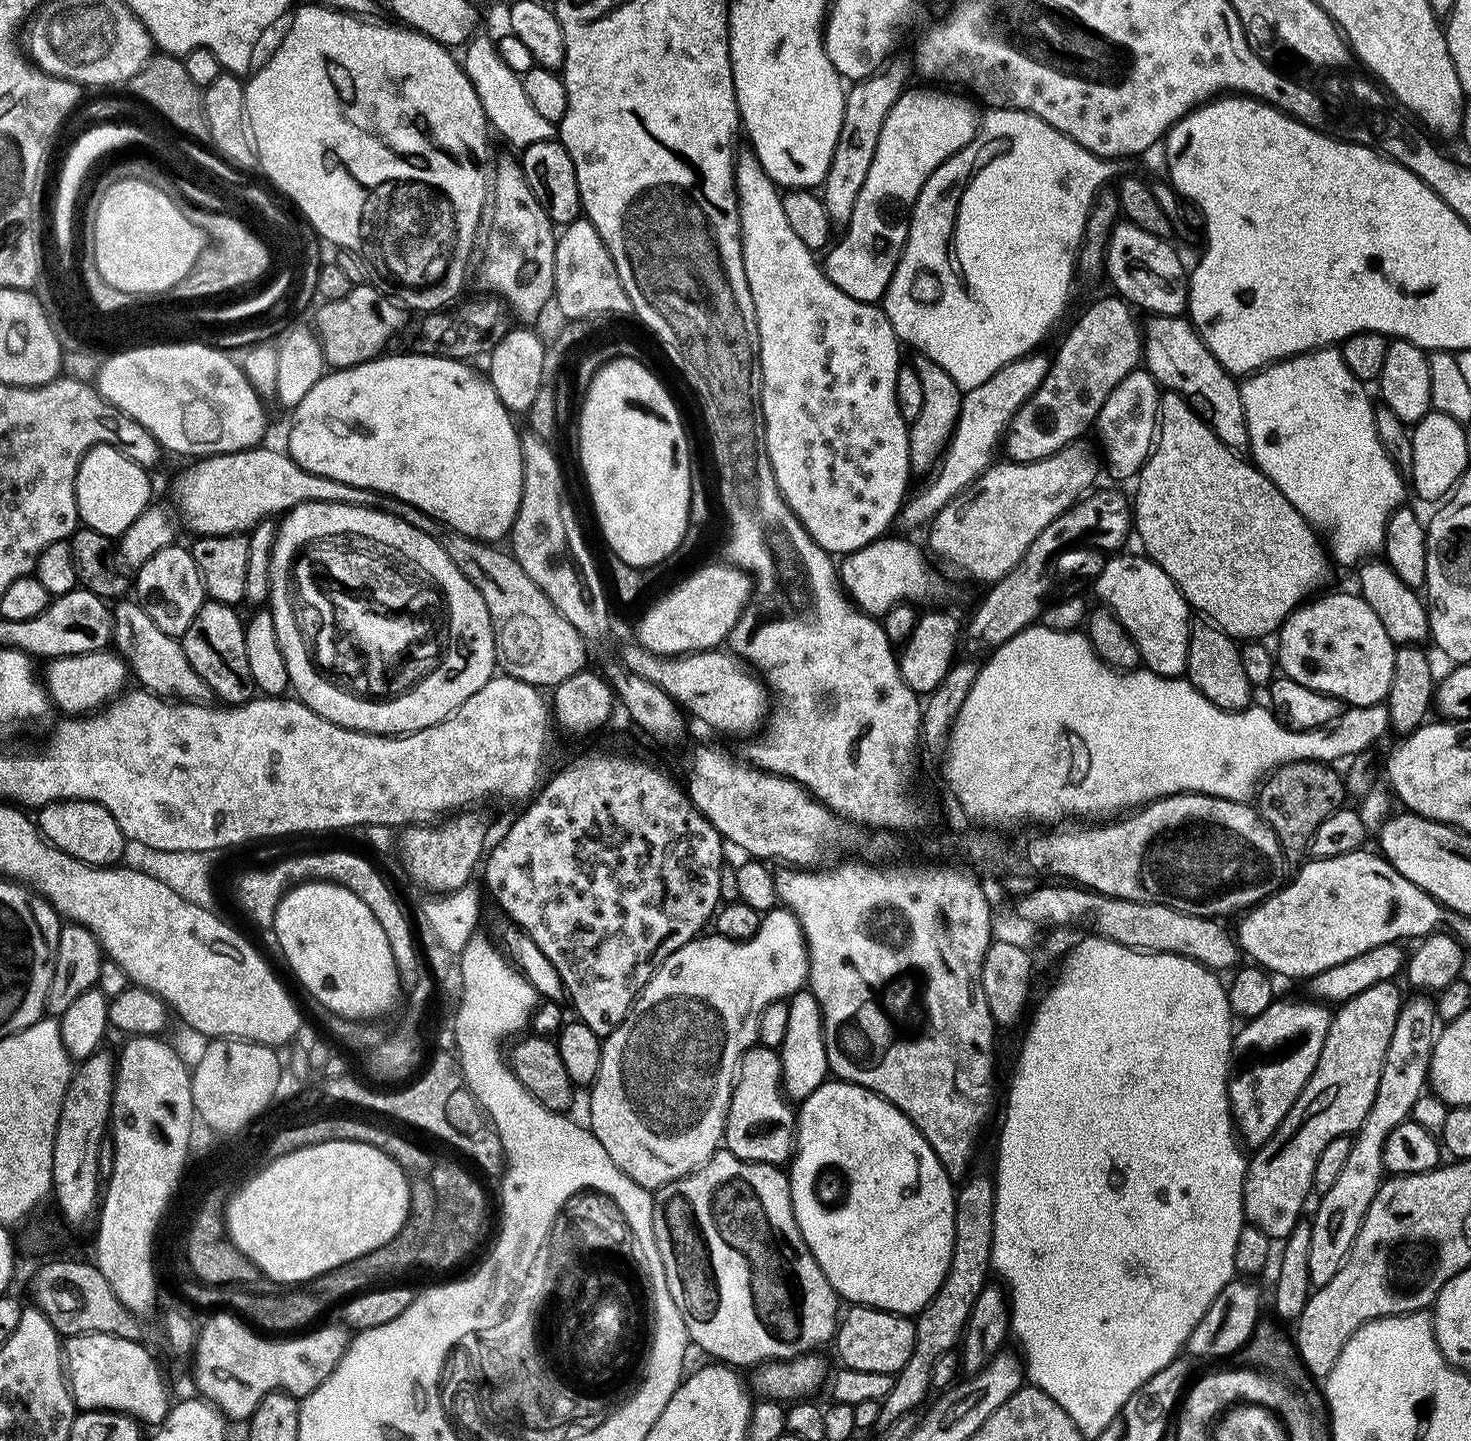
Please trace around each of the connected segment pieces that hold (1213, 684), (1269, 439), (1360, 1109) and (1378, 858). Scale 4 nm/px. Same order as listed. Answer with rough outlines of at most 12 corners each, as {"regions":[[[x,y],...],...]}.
{"regions":[[[1193,623],[1186,679],[1223,712],[1253,707],[1241,645]],[[1335,347],[1247,377],[1255,467],[1353,569],[1406,481]],[[1406,996],[1335,1009],[1294,1110],[1251,1157],[1244,1218],[1272,1242],[1305,1219],[1330,1142],[1378,1104]],[[1383,855],[1307,861],[1239,921],[1241,951],[1306,982],[1439,931]]]}

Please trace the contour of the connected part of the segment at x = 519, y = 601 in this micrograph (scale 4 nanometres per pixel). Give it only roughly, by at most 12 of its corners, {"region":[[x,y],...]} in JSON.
{"region":[[415,511],[486,598],[503,675],[555,690],[589,642],[511,551]]}

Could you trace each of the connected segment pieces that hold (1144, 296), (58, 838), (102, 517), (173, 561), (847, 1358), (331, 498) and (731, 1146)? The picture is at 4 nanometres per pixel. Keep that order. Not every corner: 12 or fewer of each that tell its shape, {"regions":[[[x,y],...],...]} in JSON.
{"regions":[[[1127,222],[1109,235],[1105,271],[1129,305],[1180,316],[1180,258]],[[101,804],[39,809],[40,833],[95,868],[119,865],[126,841]],[[109,444],[76,479],[83,527],[127,534],[153,503],[149,469]],[[187,547],[135,573],[135,599],[162,633],[183,638],[206,602]],[[856,1306],[836,1332],[845,1369],[896,1376],[914,1354],[909,1317]],[[266,446],[211,456],[178,482],[199,537],[247,535],[354,490]],[[777,1049],[740,1061],[724,1127],[751,1164],[793,1159],[797,1113]]]}

